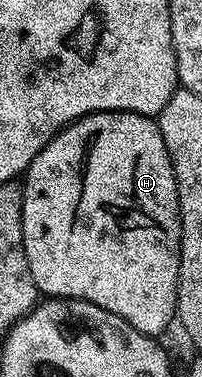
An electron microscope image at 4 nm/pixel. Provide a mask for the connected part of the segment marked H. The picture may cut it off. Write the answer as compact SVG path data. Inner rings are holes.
M91 113L87 117L80 117L78 121L72 121L65 129L60 129L53 140L44 147L33 159L33 163L28 167L25 174L27 182L21 185L23 194L23 250L29 263L29 271L33 275L33 283L37 286L40 294L51 299L72 299L76 297L79 301L88 301L91 305L96 305L99 309L104 309L107 315L119 317L126 325L133 326L137 331L148 335L159 335L159 332L166 327L170 321L174 322L177 317L177 306L179 303L179 252L181 251L181 231L183 230L183 219L179 216L179 192L177 191L177 179L173 171L173 163L169 151L165 147L165 139L159 130L158 120L143 117L139 113Z

